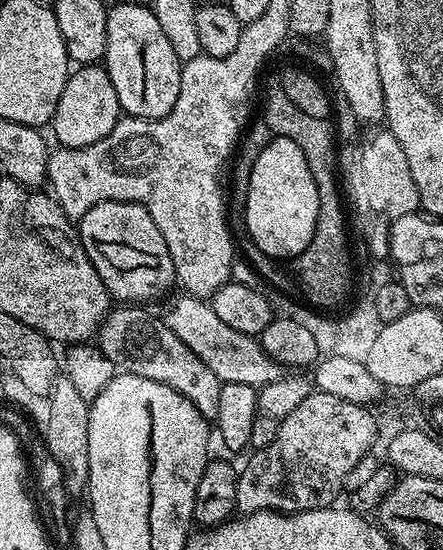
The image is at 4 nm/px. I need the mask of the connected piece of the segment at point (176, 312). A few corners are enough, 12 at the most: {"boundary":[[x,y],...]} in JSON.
{"boundary":[[179,295],[170,331],[220,382],[262,386],[282,375],[261,342],[207,300]]}

